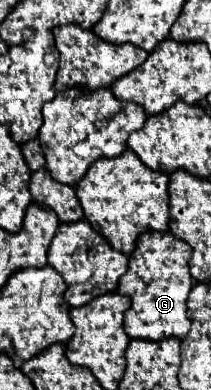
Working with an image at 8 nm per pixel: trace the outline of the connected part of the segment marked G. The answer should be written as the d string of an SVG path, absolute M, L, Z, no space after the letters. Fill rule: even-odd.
M145 232L137 238L137 246L133 254L129 256L129 270L119 278L119 294L125 294L131 298L131 308L125 312L123 328L129 338L141 338L141 340L163 340L169 336L185 338L185 334L191 328L191 322L187 318L187 296L193 286L193 278L189 274L189 258L191 258L191 246L175 238L171 232Z

